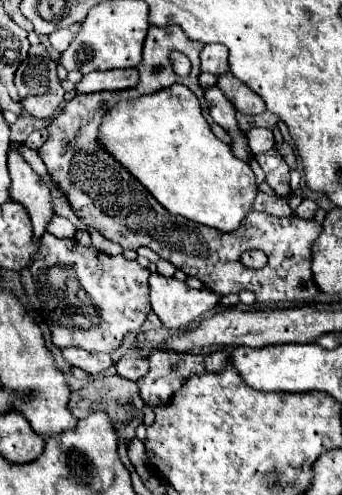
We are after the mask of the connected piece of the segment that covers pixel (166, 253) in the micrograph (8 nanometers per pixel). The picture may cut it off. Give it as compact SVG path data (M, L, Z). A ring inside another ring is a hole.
M168 25L164 29L150 27L144 43L144 57L138 65L140 83L128 91L100 91L100 93L78 93L72 101L66 101L62 115L56 117L50 125L48 141L38 149L40 159L44 161L50 177L70 201L74 215L88 227L100 231L108 241L122 245L122 249L138 249L148 247L156 251L162 259L176 265L190 277L198 277L208 289L220 295L240 293L242 289L250 289L256 293L256 301L272 307L278 303L302 303L314 299L320 291L312 281L310 261L312 261L312 243L320 235L322 225L314 219L304 221L298 217L274 217L260 211L248 211L236 231L224 233L212 227L204 227L200 223L188 221L184 217L176 217L168 213L122 165L118 165L100 145L96 145L96 135L100 121L118 99L134 99L146 93L156 93L172 83L182 81L172 71L168 61L168 53L178 49L186 53L192 61L192 73L184 79L196 79L196 95L202 103L204 117L210 119L208 103L204 99L204 89L198 83L200 61L198 53L204 45L198 41L188 41L176 25ZM262 249L268 255L268 263L262 269L246 269L240 263L244 251Z

